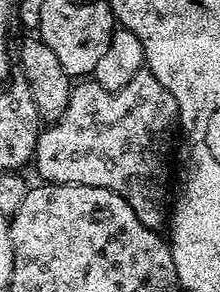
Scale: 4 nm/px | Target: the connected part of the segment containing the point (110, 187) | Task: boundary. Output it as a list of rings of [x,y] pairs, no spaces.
[[[147,71],[137,73],[135,79],[131,79],[131,83],[127,83],[127,87],[119,87],[119,91],[107,91],[97,81],[92,79],[78,80],[70,88],[67,107],[63,111],[63,115],[59,115],[57,121],[46,124],[42,128],[41,134],[37,136],[35,166],[37,165],[37,173],[41,176],[38,178],[42,182],[52,183],[54,185],[86,185],[87,187],[103,187],[107,191],[115,191],[115,195],[119,195],[131,207],[131,211],[135,211],[135,215],[139,218],[139,223],[143,223],[143,227],[158,231],[164,230],[171,216],[169,156],[173,153],[173,133],[175,137],[178,129],[177,104],[171,95],[171,91],[167,91],[167,87],[163,87],[163,83],[159,83],[159,79],[155,79],[155,75],[151,75]]]

